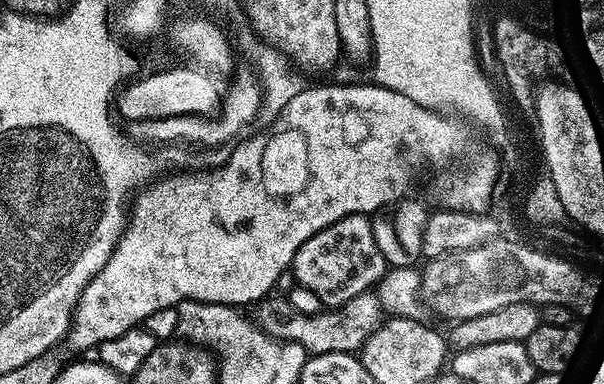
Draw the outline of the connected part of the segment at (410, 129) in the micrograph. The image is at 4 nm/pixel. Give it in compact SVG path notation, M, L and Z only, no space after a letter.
M370 82L370 84L321 84L318 88L309 88L309 86L302 87L299 94L295 94L295 98L291 98L291 102L287 102L287 106L283 106L283 110L278 116L272 121L273 124L270 126L266 132L261 132L258 136L253 136L250 140L245 140L233 153L229 156L229 161L226 162L222 168L213 168L210 172L185 172L182 176L169 176L166 175L164 178L157 178L152 181L148 186L142 187L140 191L136 193L135 199L131 204L131 211L127 216L127 223L125 226L125 231L121 233L121 237L117 239L117 243L113 246L113 253L105 258L105 265L102 266L94 274L89 277L89 281L85 284L85 289L81 292L81 296L77 299L77 304L73 308L73 318L69 321L69 331L67 333L67 345L73 352L73 354L85 354L85 352L90 348L90 350L96 349L103 342L107 342L107 338L117 338L119 334L125 334L127 330L136 328L138 326L144 325L146 318L151 314L155 314L155 310L163 310L164 308L171 308L181 303L182 300L198 300L199 302L211 302L212 304L232 304L234 306L245 306L241 304L251 304L255 300L262 301L277 284L277 279L281 275L288 273L290 271L293 255L299 250L299 246L303 246L303 242L307 242L307 238L311 238L311 234L315 234L319 230L323 230L327 226L331 226L331 222L339 222L339 218L347 218L348 216L359 216L362 214L372 214L385 204L392 204L398 198L404 197L405 192L413 184L413 179L416 176L421 176L424 174L428 168L441 168L444 164L449 163L451 160L455 159L457 155L460 154L461 150L465 146L465 128L466 125L462 123L460 119L454 118L449 114L442 114L440 112L433 111L432 108L424 108L419 106L415 102L411 102L411 98L407 98L407 94L399 94L395 90L390 88L384 88L382 84L376 82Z

